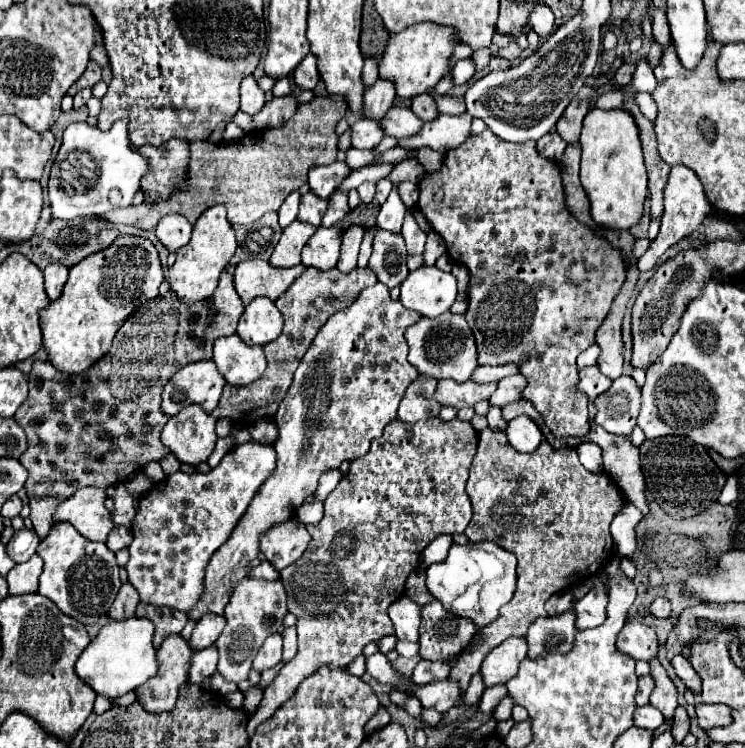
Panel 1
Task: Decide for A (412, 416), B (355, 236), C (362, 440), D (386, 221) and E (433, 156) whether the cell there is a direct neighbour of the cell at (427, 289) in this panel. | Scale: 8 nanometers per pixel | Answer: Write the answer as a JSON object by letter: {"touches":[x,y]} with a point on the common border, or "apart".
{"A":"apart","B":"apart","C":{"touches":[409,308]},"D":"apart","E":"apart"}

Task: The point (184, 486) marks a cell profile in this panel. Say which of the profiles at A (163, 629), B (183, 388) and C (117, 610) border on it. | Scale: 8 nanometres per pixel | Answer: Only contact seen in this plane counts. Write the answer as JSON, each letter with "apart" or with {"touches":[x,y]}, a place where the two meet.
{"A":{"touches":[164,607]},"B":"apart","C":{"touches":[136,589]}}

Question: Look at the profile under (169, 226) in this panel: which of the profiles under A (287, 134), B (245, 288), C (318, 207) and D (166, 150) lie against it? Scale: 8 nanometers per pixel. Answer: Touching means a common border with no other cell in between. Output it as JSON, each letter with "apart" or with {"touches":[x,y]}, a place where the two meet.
{"A":{"touches":[181,214]},"B":"apart","C":"apart","D":"apart"}

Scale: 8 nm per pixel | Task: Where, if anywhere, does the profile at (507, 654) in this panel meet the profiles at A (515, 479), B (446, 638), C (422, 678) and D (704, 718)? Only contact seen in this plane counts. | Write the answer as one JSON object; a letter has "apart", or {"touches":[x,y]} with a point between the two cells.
{"A":{"touches":[495,647]},"B":"apart","C":"apart","D":"apart"}

